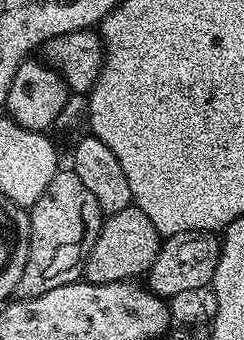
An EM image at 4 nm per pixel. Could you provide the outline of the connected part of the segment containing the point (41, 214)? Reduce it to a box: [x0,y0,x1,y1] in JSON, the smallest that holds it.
[16,168,103,298]

